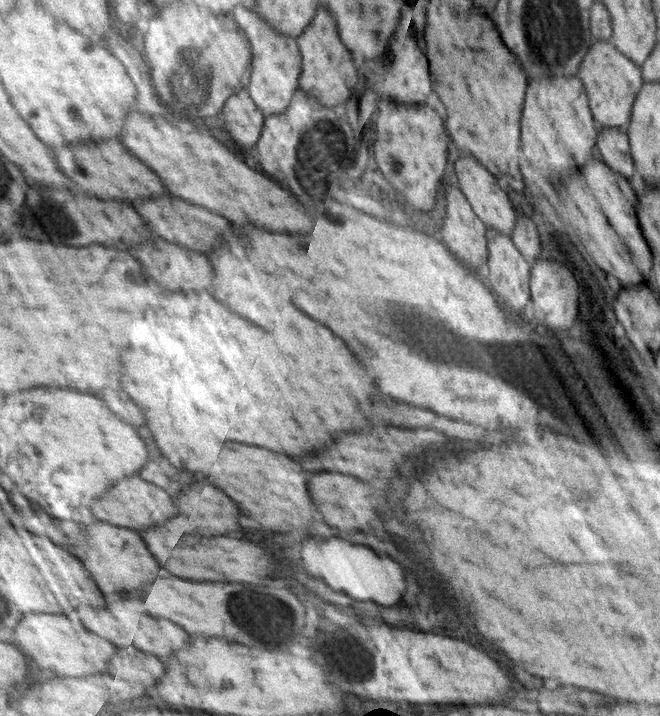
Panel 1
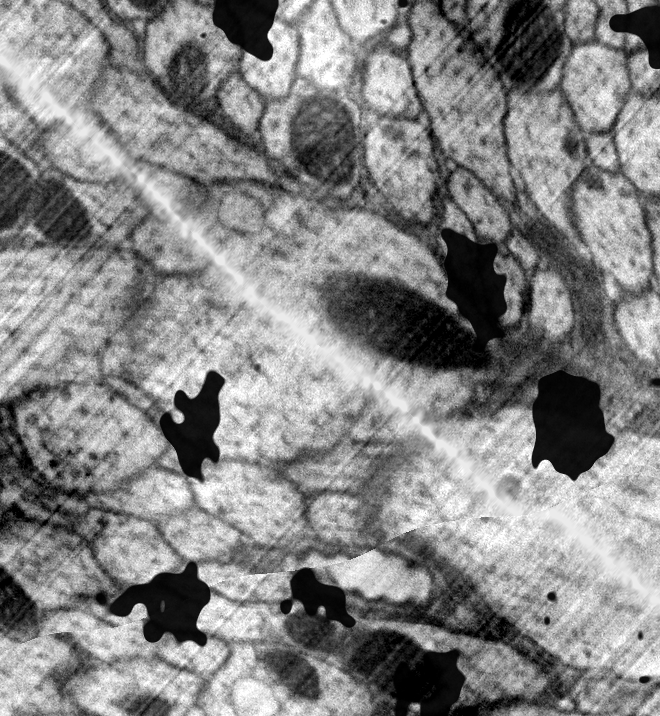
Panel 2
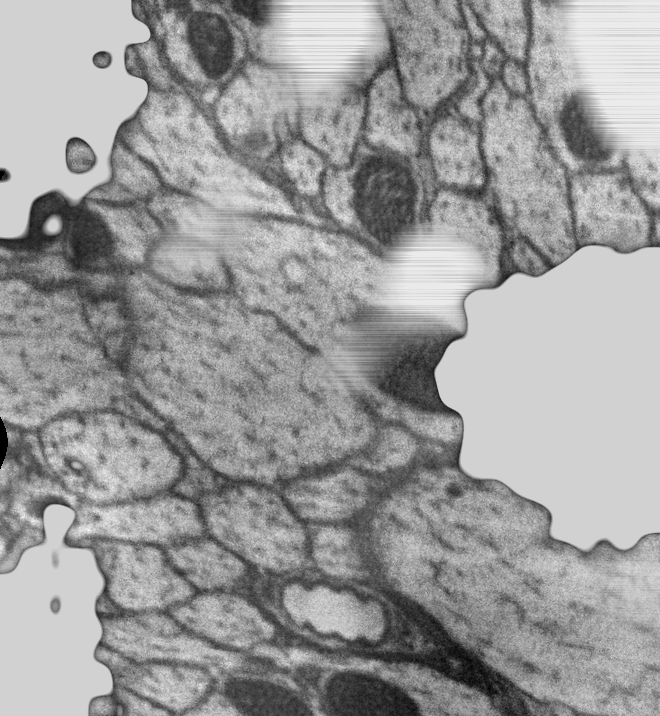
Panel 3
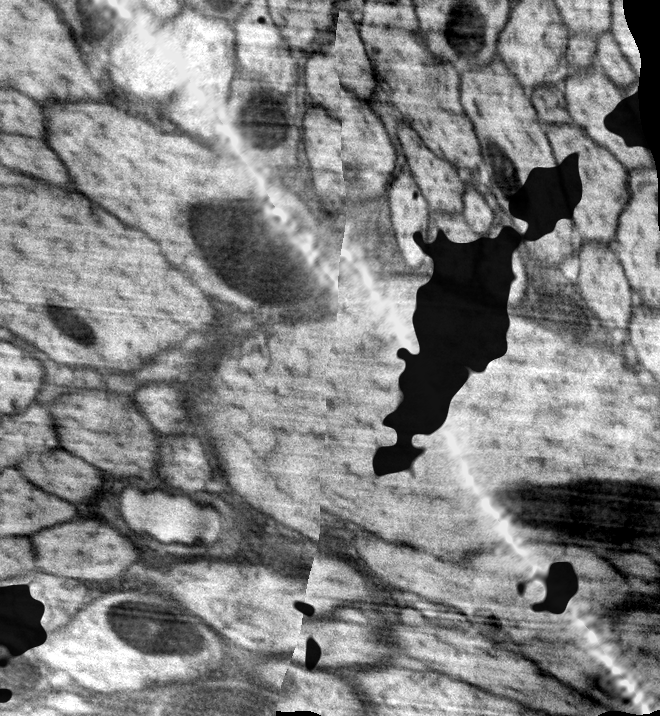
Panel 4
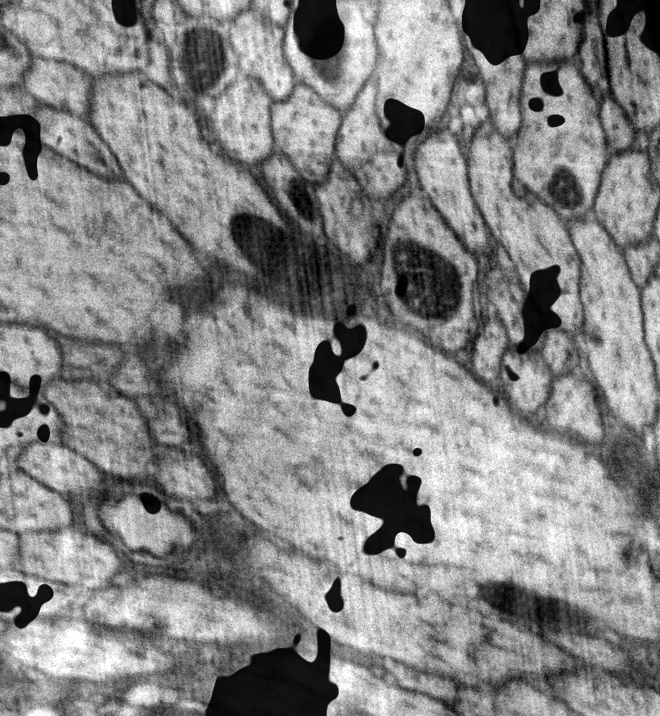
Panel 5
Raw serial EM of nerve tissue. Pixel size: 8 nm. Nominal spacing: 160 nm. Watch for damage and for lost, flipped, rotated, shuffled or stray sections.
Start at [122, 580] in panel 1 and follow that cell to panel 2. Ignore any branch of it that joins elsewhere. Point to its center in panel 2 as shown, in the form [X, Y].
[133, 552]

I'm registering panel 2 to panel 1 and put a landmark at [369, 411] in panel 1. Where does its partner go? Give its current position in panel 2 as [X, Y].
[394, 431]

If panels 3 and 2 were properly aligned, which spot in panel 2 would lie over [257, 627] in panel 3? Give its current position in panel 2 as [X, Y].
[250, 581]

